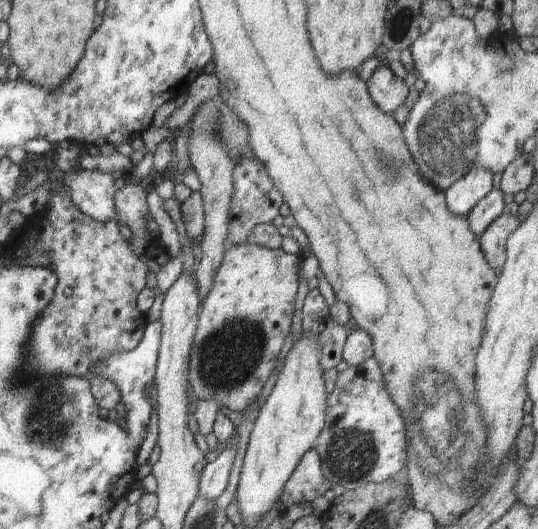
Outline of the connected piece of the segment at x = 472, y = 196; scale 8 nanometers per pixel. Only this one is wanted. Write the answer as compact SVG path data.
M481 167L469 169L465 172L465 177L455 181L445 191L447 207L453 213L467 218L467 215L473 211L473 207L491 191L491 187L491 171L483 171Z

